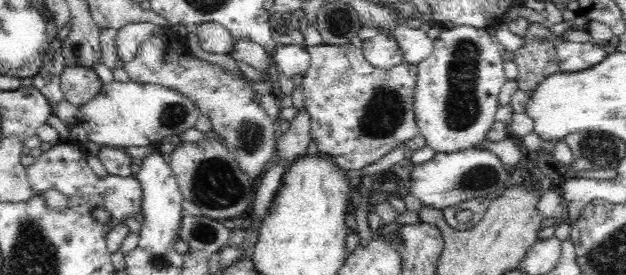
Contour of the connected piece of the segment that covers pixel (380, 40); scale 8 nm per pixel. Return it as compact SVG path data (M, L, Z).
M383 32L364 41L362 53L370 65L380 69L392 69L404 61L394 35Z

